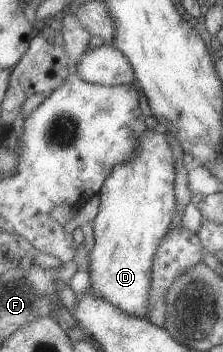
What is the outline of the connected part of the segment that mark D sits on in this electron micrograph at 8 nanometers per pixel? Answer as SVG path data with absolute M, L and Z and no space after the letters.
M155 123L147 130L147 134L139 140L139 152L125 164L119 164L112 171L112 176L105 183L101 192L102 204L94 221L96 228L95 248L90 255L91 284L95 288L99 298L105 298L107 302L119 306L121 310L130 314L147 317L151 308L151 288L155 280L155 258L161 248L161 242L165 241L167 234L172 230L173 218L177 213L177 168L175 168L175 156L173 146L169 142L169 135L165 134Z

